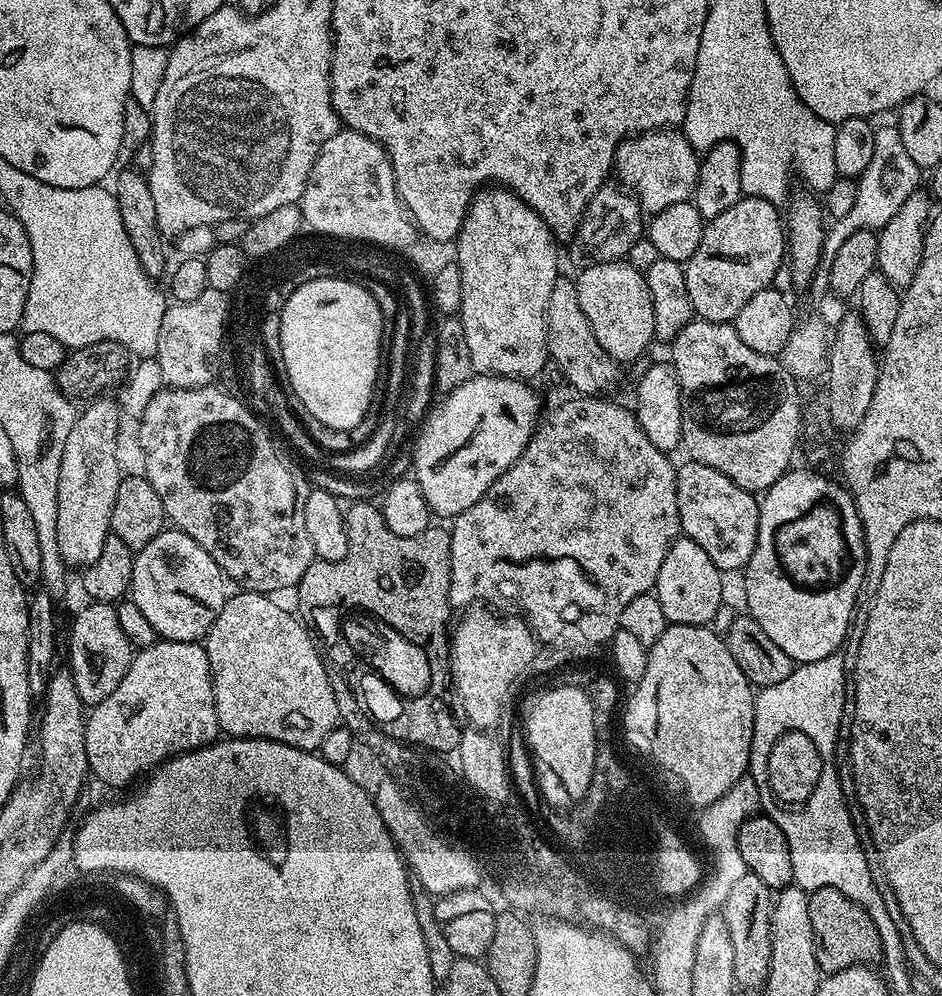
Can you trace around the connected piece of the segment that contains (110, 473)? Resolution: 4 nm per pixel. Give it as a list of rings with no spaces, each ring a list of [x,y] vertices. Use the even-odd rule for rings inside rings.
[[[96,398],[76,417],[73,430],[66,439],[65,450],[62,453],[61,473],[58,474],[58,550],[69,569],[83,569],[92,564],[102,554],[102,542],[112,531],[112,511],[114,498],[118,498],[118,486],[121,475],[118,470],[117,455],[115,453],[115,440],[122,429],[121,405],[114,399]]]

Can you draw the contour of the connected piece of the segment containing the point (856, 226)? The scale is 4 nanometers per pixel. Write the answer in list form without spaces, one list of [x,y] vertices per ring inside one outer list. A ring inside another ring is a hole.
[[[877,127],[874,134],[874,155],[870,158],[870,166],[866,166],[866,170],[856,180],[854,206],[850,214],[846,214],[846,218],[832,220],[830,227],[825,231],[823,259],[828,262],[832,260],[835,252],[841,249],[842,242],[855,231],[884,228],[901,209],[906,198],[917,192],[921,185],[920,176],[922,169],[911,160],[906,145],[902,143],[899,127]]]

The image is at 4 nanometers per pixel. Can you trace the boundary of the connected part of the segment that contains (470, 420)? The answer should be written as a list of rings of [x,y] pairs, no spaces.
[[[473,374],[427,413],[418,428],[420,433],[416,436],[416,449],[412,452],[411,475],[426,498],[429,513],[436,515],[437,512],[447,518],[461,516],[482,498],[482,494],[486,494],[486,490],[490,490],[495,480],[502,478],[502,474],[518,462],[542,419],[540,396],[528,384],[531,383],[515,376]]]

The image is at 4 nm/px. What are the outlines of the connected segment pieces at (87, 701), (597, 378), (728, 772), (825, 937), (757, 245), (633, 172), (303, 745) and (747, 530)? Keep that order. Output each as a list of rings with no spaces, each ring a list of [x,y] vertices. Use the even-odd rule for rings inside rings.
[[[88,602],[85,605],[85,608],[73,618],[72,629],[68,632],[66,664],[72,669],[78,698],[85,706],[91,706],[114,694],[118,682],[126,678],[126,670],[132,661],[134,649],[118,622],[118,614],[113,605],[99,602]]]
[[[564,274],[557,275],[554,290],[550,290],[548,303],[548,355],[551,363],[558,366],[561,377],[572,388],[577,388],[577,393],[585,396],[603,397],[620,380],[621,365],[602,346],[598,346],[598,338],[594,338],[594,330],[590,330],[590,322],[586,322],[586,314],[582,314],[582,306],[578,306],[578,290],[575,279],[567,280]]]
[[[684,623],[669,624],[665,627],[657,642],[649,645],[646,670],[643,671],[642,678],[635,683],[634,694],[628,702],[625,701],[621,715],[622,718],[624,712],[622,724],[627,742],[636,751],[648,756],[654,764],[660,764],[663,767],[670,766],[674,772],[680,772],[680,776],[686,780],[686,786],[688,786],[688,792],[690,792],[687,803],[693,807],[698,806],[697,808],[705,808],[713,804],[730,786],[745,777],[748,769],[750,742],[753,740],[755,704],[753,685],[742,674],[741,667],[735,662],[734,656],[730,654],[727,641],[721,635],[719,637],[713,630],[714,628],[709,625]]]
[[[823,888],[814,890],[808,898],[810,906],[810,926],[816,939],[816,957],[821,973],[827,974],[853,968],[859,964],[876,966],[883,961],[884,947],[878,934],[878,926],[874,926],[874,918],[858,906],[842,890]]]
[[[741,195],[738,202],[734,202],[734,206],[730,206],[730,210],[722,210],[722,214],[718,214],[713,220],[707,221],[702,234],[702,242],[698,242],[698,250],[694,250],[692,257],[684,264],[684,273],[686,274],[686,291],[690,293],[690,302],[692,303],[693,313],[701,320],[709,320],[714,323],[726,323],[735,321],[738,310],[742,310],[742,306],[746,306],[746,302],[750,302],[750,298],[754,298],[754,294],[758,294],[758,290],[769,287],[776,279],[776,272],[786,260],[786,224],[782,219],[782,212],[779,207],[770,202],[766,202],[757,196]]]
[[[657,130],[633,134],[618,146],[614,176],[625,189],[634,190],[634,195],[645,213],[655,214],[666,210],[666,206],[674,206],[674,202],[692,200],[698,182],[698,170],[701,157],[680,130]]]
[[[247,590],[235,594],[237,596],[229,595],[225,599],[218,618],[214,618],[202,641],[212,671],[214,706],[221,733],[237,740],[273,740],[307,752],[316,752],[326,734],[337,728],[340,704],[336,701],[336,692],[328,677],[329,665],[313,633],[299,615],[291,616],[282,605],[275,604],[271,595]]]
[[[689,459],[687,463],[676,468],[681,533],[698,542],[698,546],[706,550],[710,562],[714,562],[721,573],[739,573],[748,567],[750,554],[754,554],[754,546],[758,542],[760,500],[718,470],[694,459]]]

